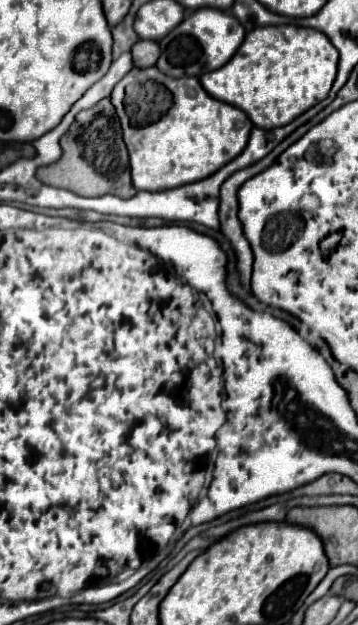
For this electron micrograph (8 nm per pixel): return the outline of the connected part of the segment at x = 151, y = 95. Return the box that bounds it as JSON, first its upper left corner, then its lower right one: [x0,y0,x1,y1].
[110,66,252,192]

